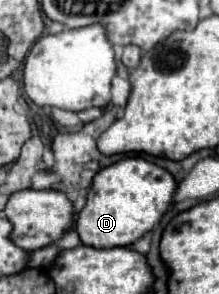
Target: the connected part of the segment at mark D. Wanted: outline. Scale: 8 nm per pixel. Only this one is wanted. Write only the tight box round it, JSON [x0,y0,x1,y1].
[76,158,176,248]

